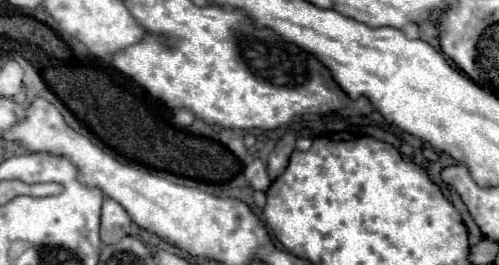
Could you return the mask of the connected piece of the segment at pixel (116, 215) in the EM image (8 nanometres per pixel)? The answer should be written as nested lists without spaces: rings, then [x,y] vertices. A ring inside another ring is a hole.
[[[105,199],[101,209],[101,241],[105,245],[119,243],[123,237],[129,235],[129,227],[131,219],[127,211],[113,199]]]

